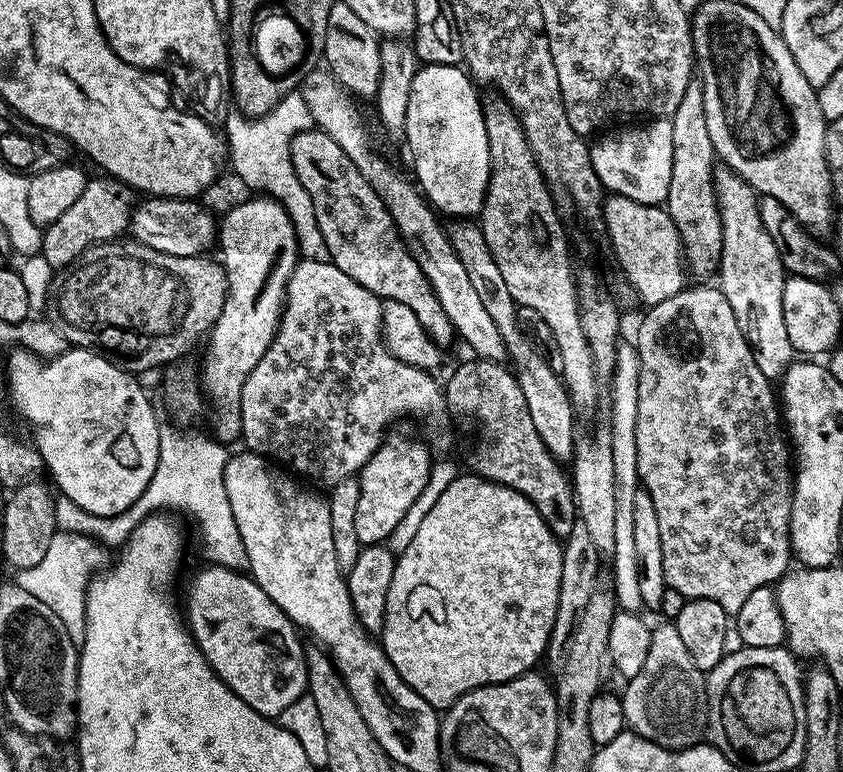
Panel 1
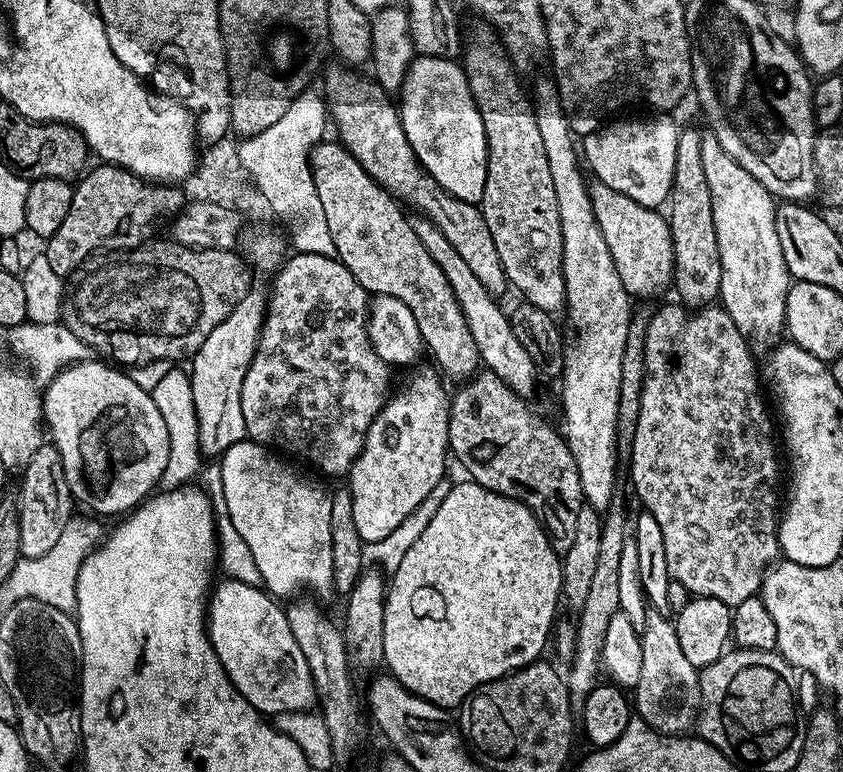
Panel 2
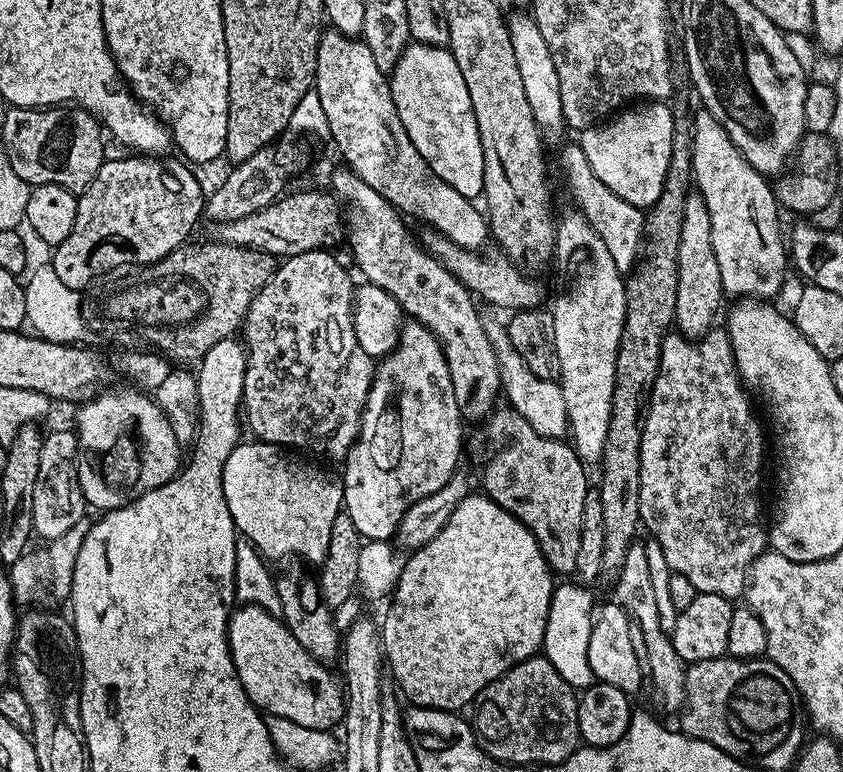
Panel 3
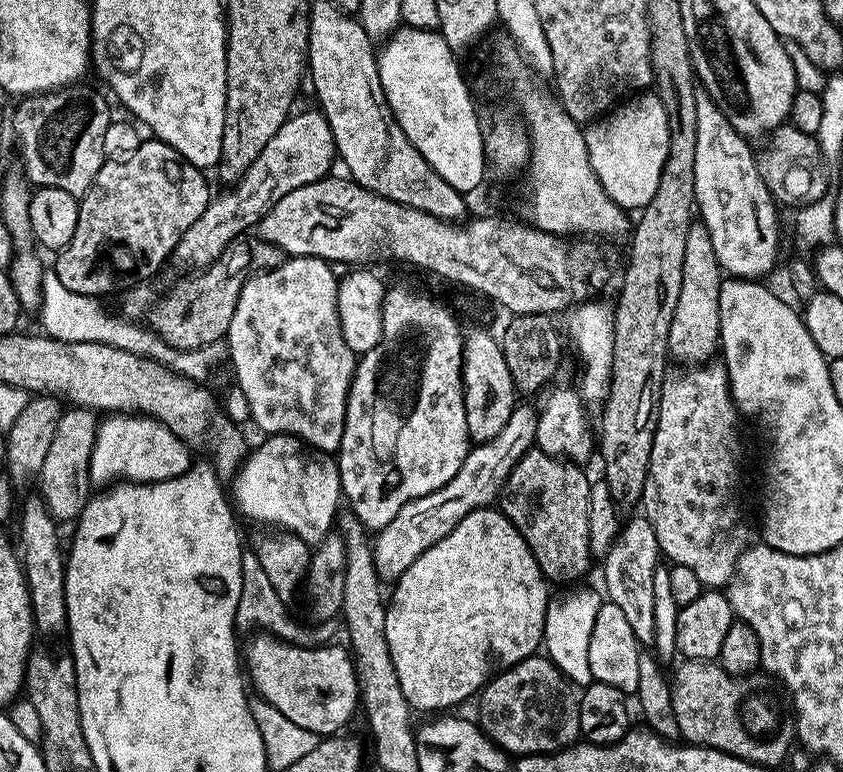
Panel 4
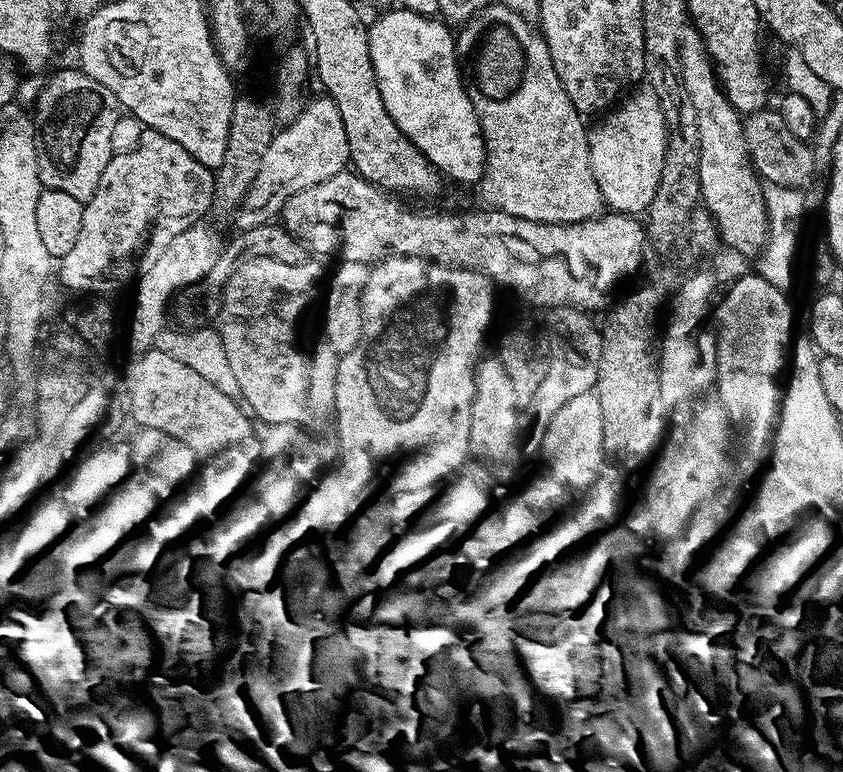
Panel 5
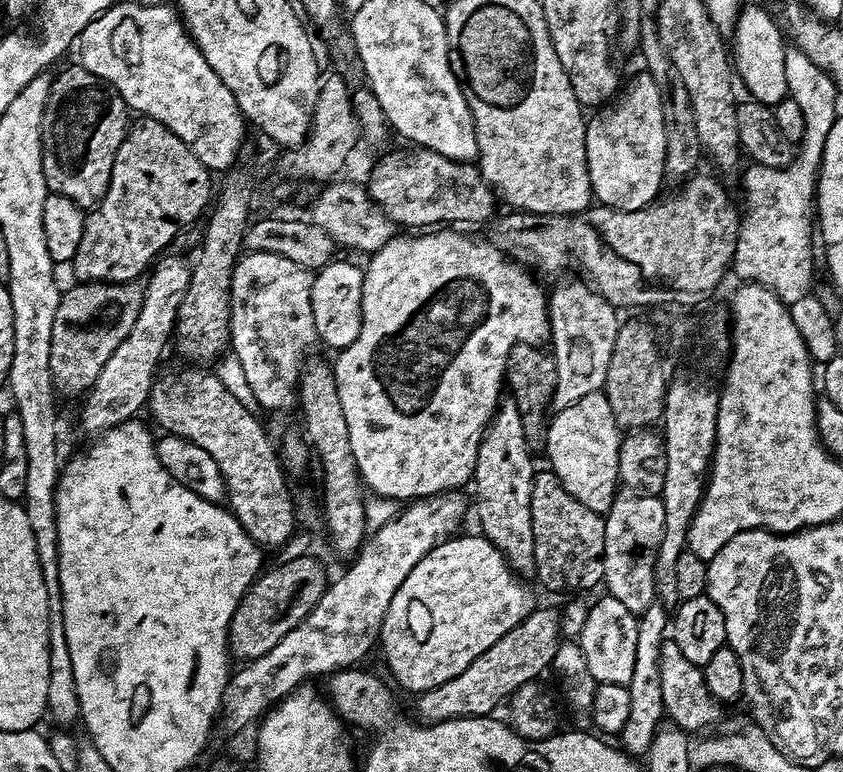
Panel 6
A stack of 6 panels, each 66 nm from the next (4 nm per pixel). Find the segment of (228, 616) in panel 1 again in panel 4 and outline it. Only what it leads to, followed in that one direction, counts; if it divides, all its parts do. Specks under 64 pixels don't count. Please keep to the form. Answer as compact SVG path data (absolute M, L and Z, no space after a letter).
M256 634L256 637L245 647L242 660L246 665L246 676L256 687L255 695L261 700L270 702L276 710L282 710L290 722L310 730L321 738L334 736L345 731L352 720L352 715L361 707L360 681L356 675L354 657L347 647L344 648L300 648L299 643L280 640L271 634Z

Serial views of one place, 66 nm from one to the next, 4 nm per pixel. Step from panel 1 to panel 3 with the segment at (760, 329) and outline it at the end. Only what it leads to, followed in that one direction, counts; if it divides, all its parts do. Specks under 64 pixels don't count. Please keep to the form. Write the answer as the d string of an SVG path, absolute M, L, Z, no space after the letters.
M700 110L695 113L692 121L692 175L694 177L695 191L704 197L706 202L706 210L710 210L710 230L714 238L714 254L718 258L718 270L722 274L722 286L725 293L732 298L776 298L780 292L780 287L784 284L784 267L787 269L790 264L790 256L786 251L786 240L782 235L780 237L780 216L778 211L778 201L773 185L769 183L762 173L754 170L754 166L750 166L750 162L746 162L746 158L742 158L742 154L738 150L738 146L734 146L734 142L730 142L730 134L726 134L726 130L722 130L722 122L718 122L718 118L714 118L714 114Z

